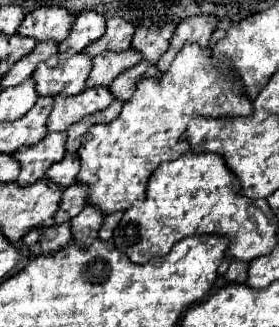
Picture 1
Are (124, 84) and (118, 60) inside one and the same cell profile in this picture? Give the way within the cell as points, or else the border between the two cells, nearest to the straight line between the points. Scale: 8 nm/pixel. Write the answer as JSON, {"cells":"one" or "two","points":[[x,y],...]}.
{"cells":"two","points":[[109,86],[123,71],[144,60]]}

